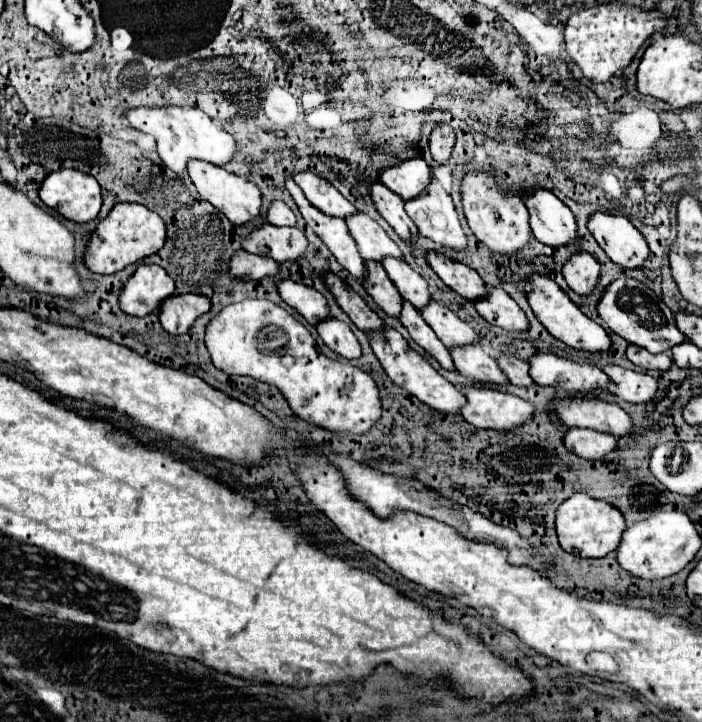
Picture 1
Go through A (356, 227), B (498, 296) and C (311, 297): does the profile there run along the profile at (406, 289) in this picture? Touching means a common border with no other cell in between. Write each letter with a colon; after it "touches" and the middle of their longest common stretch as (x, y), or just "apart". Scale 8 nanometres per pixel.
A: touches (392, 257)
B: apart
C: apart

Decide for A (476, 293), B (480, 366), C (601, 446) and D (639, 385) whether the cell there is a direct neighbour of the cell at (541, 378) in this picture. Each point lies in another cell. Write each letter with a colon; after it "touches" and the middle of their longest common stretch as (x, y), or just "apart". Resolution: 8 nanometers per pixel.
A: apart
B: apart
C: apart
D: touches (607, 375)

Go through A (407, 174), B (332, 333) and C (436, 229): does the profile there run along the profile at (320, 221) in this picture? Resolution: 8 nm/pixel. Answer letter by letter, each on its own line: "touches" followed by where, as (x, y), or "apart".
A: apart
B: apart
C: apart

